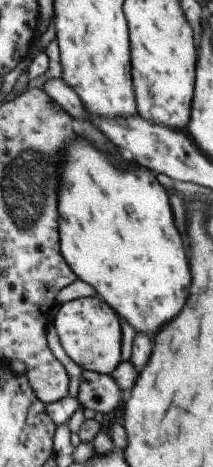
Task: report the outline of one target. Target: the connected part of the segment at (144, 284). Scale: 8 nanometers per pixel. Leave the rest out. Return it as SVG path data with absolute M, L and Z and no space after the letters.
M76 134L74 142L70 140L70 144L66 146L66 152L64 152L64 168L60 168L60 192L58 192L58 206L57 206L57 231L59 236L59 253L66 261L66 264L70 267L70 270L75 274L76 278L82 282L89 284L94 288L96 295L102 299L120 318L120 321L126 321L134 332L138 334L146 334L146 336L152 336L152 332L156 332L156 328L164 322L164 320L172 320L180 308L184 306L186 302L186 296L188 296L188 284L190 284L190 270L188 270L188 262L186 262L186 256L184 256L184 248L182 248L182 240L174 228L174 222L172 222L172 212L168 208L168 200L166 200L166 192L162 190L162 186L158 186L154 182L154 176L144 170L144 168L132 168L132 170L118 170L114 168L104 154L98 154L90 144L88 140L84 142L84 138L80 140L82 136Z

